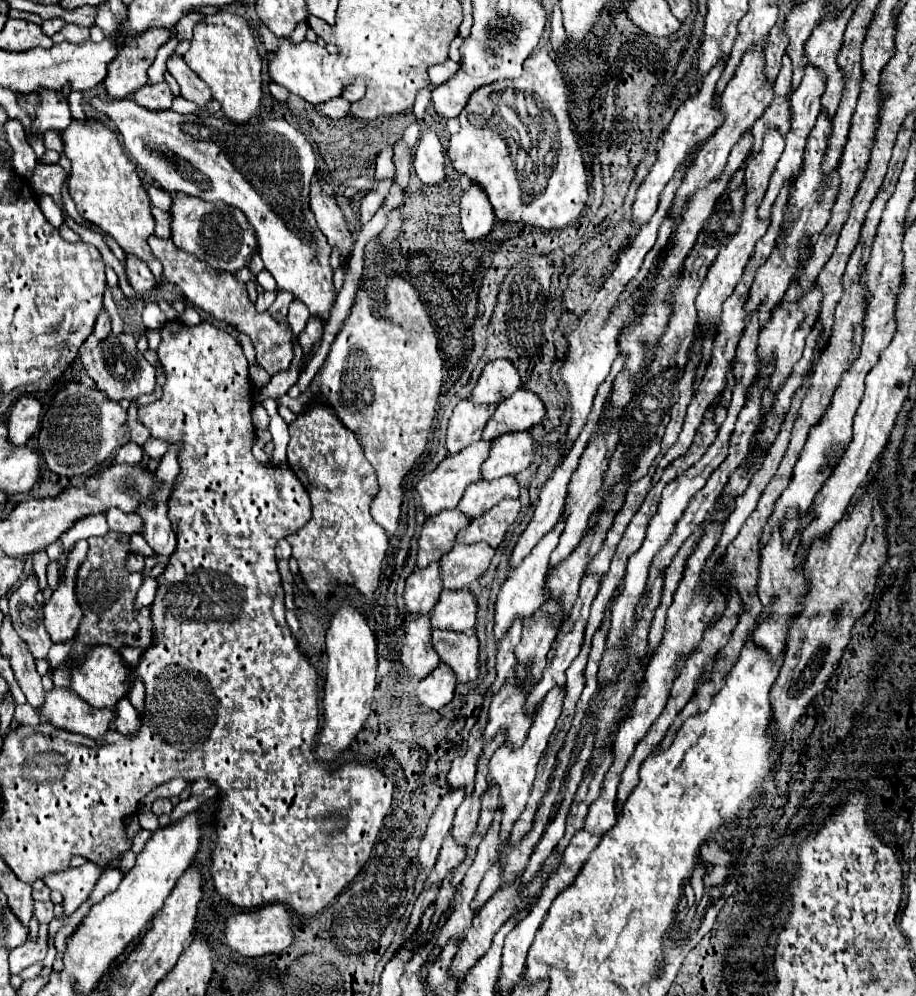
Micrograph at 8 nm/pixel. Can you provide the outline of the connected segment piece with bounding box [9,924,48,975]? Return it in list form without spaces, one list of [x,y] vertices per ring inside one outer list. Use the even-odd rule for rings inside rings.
[[[40,924],[37,939],[27,939],[21,947],[13,949],[9,953],[9,965],[11,973],[21,973],[25,967],[39,963],[47,955],[48,924]]]

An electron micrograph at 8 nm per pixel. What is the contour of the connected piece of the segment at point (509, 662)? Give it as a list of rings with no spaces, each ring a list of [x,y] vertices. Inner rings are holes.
[[[513,623],[511,631],[507,631],[507,635],[503,637],[503,641],[499,643],[499,651],[497,651],[497,659],[495,659],[495,671],[497,677],[493,681],[493,685],[489,687],[489,691],[485,693],[485,697],[489,697],[491,693],[499,691],[503,687],[503,683],[513,677],[513,667],[515,667],[515,645],[521,639],[521,623]]]

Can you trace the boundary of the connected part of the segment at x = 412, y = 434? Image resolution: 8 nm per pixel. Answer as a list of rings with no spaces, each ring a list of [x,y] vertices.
[[[397,273],[385,277],[385,287],[377,275],[375,277],[363,275],[357,281],[357,295],[353,299],[351,311],[331,345],[329,357],[325,359],[321,371],[315,375],[309,389],[297,399],[291,399],[289,395],[281,395],[277,399],[279,405],[287,405],[293,413],[299,413],[303,409],[303,403],[307,403],[307,399],[311,399],[311,395],[315,395],[317,389],[319,395],[323,395],[323,399],[327,399],[327,403],[335,407],[335,413],[339,415],[341,423],[351,431],[355,431],[359,443],[365,449],[365,457],[373,465],[379,481],[379,493],[371,503],[371,515],[389,535],[397,533],[397,523],[401,517],[401,499],[403,499],[401,481],[405,473],[415,465],[415,461],[419,459],[419,455],[425,451],[427,445],[427,437],[435,417],[437,397],[441,391],[441,377],[443,377],[443,361],[439,353],[437,335],[415,287]]]

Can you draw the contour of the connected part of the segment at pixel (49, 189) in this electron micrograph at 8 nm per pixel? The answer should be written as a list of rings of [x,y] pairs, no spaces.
[[[37,161],[31,177],[29,177],[29,185],[31,189],[41,195],[41,193],[49,193],[55,203],[61,207],[61,183],[67,177],[67,173],[59,167],[59,165],[49,165],[45,161]]]

